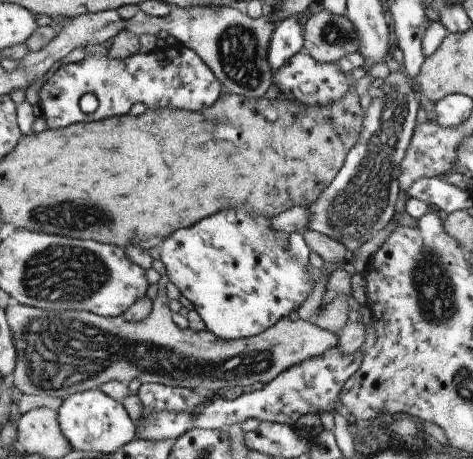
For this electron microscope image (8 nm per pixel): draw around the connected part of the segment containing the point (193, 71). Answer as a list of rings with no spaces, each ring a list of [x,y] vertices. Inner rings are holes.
[[[161,46],[147,54],[138,53],[128,58],[113,58],[109,55],[99,57],[87,56],[75,64],[65,64],[59,73],[53,72],[42,86],[39,94],[39,113],[44,116],[53,129],[72,126],[83,121],[103,121],[111,117],[123,117],[131,111],[135,103],[143,103],[147,109],[175,108],[200,112],[208,110],[225,93],[221,80],[212,67],[191,48],[187,46]],[[92,93],[98,100],[98,108],[92,113],[81,109],[81,97]]]

